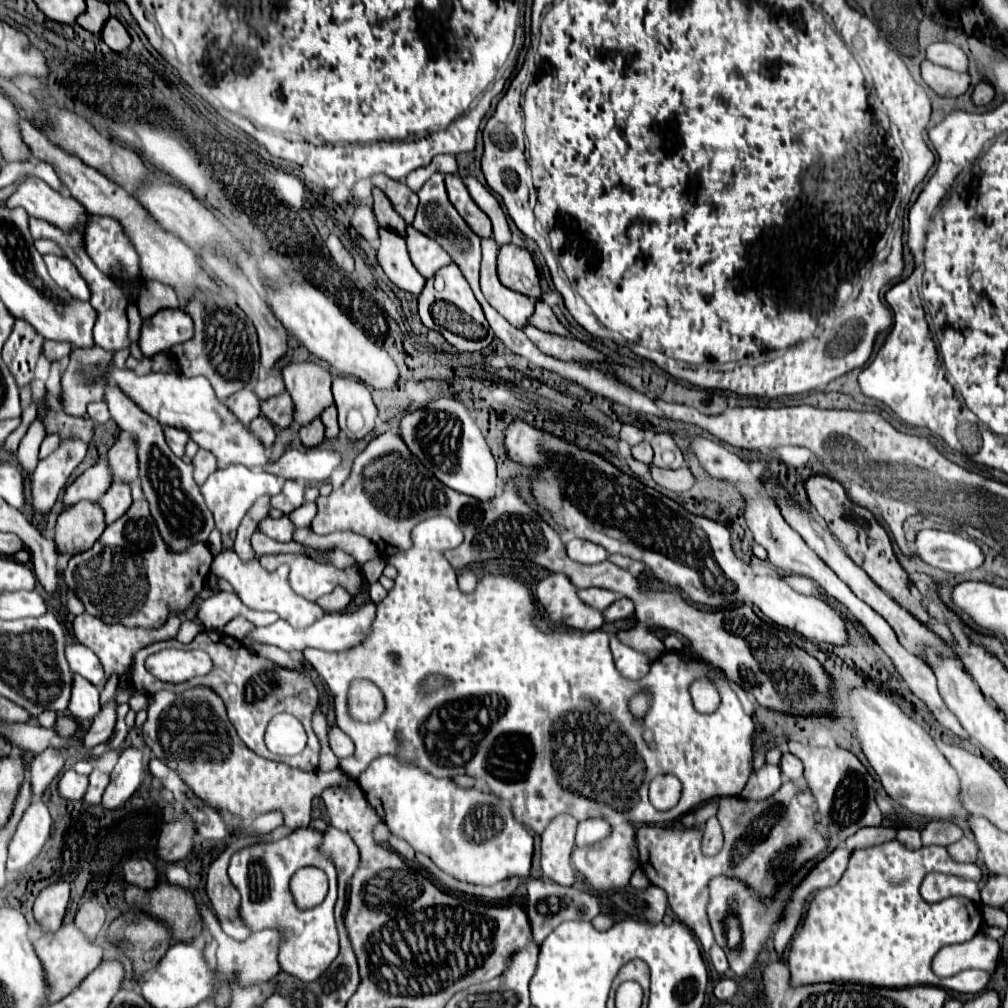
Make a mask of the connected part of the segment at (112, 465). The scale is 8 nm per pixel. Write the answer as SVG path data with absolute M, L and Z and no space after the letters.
M119 435L107 453L107 465L113 473L113 479L119 479L123 483L133 483L137 479L137 449L133 447L131 435Z

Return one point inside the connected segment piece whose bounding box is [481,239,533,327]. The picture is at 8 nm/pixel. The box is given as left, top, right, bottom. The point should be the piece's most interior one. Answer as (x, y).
(516, 308)

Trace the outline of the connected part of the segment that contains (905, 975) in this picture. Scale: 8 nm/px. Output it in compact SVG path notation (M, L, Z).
M887 841L853 851L839 883L817 891L809 903L801 933L793 937L789 947L791 987L807 983L861 983L869 987L933 985L959 993L979 993L991 973L971 969L941 979L931 971L931 959L941 947L969 941L981 929L981 911L969 899L953 895L939 903L927 903L921 897L921 881L933 871L977 883L983 877L975 863L953 863L947 849L937 845L911 851L899 841Z

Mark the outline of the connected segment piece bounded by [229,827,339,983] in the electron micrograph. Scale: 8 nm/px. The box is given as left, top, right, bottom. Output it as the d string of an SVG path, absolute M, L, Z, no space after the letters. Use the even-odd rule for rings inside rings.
M305 827L293 831L289 837L277 843L259 843L245 847L239 853L235 853L229 863L229 877L241 895L239 903L241 921L251 933L263 929L279 931L281 933L279 955L277 955L279 967L283 973L297 977L305 983L319 979L319 975L327 971L327 967L339 953L339 939L333 917L333 905L337 899L337 871L333 867L333 861L325 859L317 849L319 843L321 833ZM309 865L325 871L325 875L329 877L329 891L321 905L317 905L315 909L299 911L289 891L289 879L297 869Z

